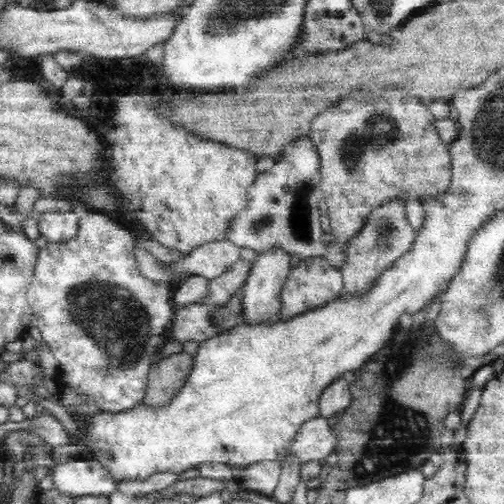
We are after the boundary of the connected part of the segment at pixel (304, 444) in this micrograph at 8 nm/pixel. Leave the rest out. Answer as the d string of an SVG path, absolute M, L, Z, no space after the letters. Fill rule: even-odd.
M320 412L301 424L291 446L302 457L302 462L306 462L328 454L336 443L334 427L328 422L328 416Z

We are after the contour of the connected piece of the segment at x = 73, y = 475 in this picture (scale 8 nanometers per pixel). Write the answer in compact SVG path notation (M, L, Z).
M75 458L57 464L53 476L54 486L76 495L109 497L119 490L116 480L107 468L92 459Z

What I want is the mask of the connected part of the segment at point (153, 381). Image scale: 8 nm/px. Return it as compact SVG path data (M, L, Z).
M188 350L172 352L152 364L148 374L148 389L144 401L161 403L172 397L192 370L196 355Z

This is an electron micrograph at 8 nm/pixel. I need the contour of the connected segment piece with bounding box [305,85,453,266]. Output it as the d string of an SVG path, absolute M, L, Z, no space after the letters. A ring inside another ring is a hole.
M388 85L378 90L358 88L338 95L336 102L314 116L309 124L305 135L320 159L323 198L329 208L332 230L338 237L338 245L330 245L326 256L334 266L344 256L340 245L359 227L362 217L372 207L390 199L398 199L402 203L410 199L421 202L439 199L450 188L453 176L450 143L440 135L437 128L439 120L430 105L412 89L398 85Z

